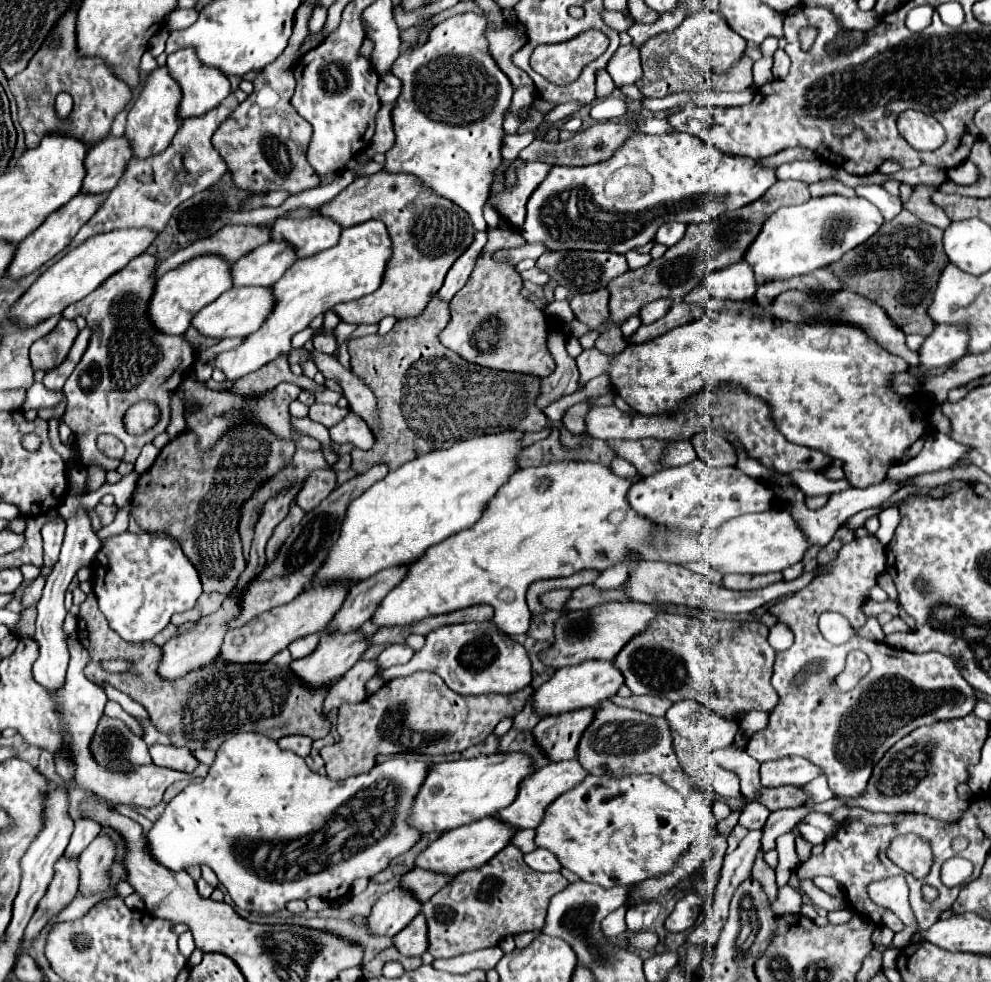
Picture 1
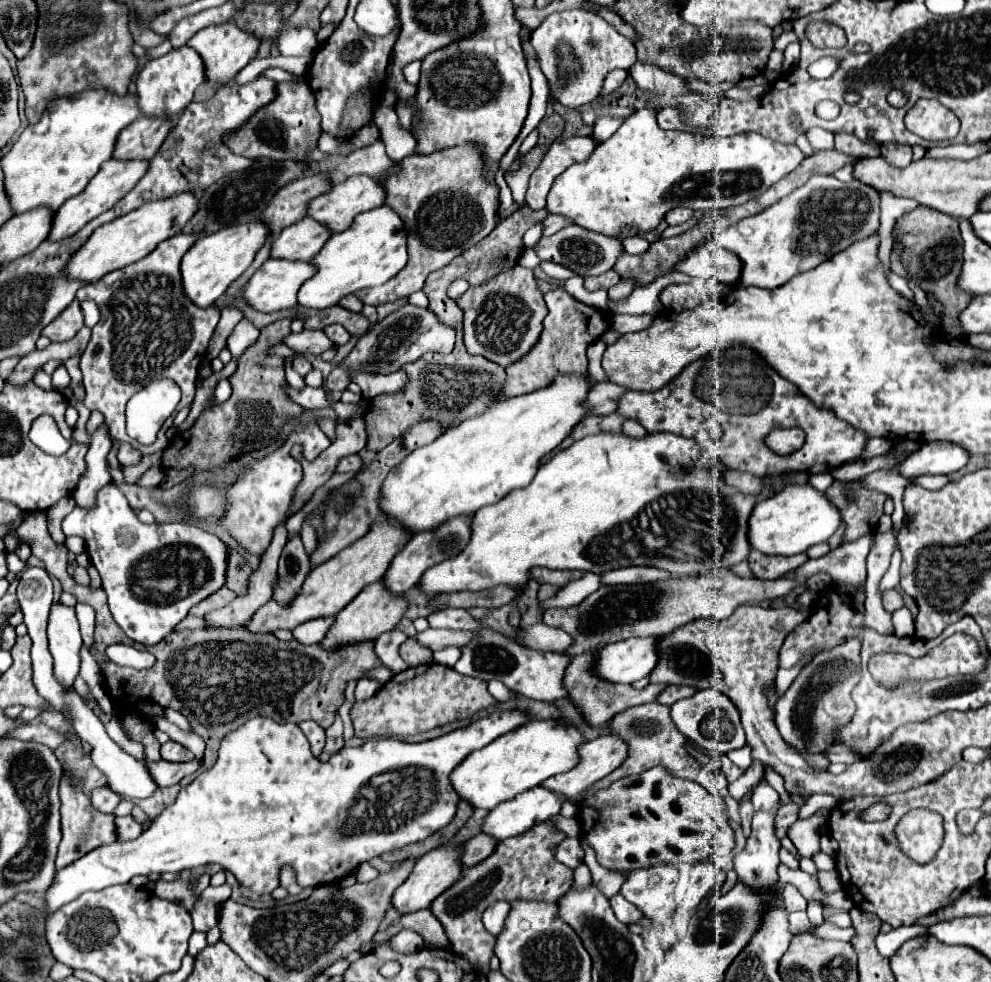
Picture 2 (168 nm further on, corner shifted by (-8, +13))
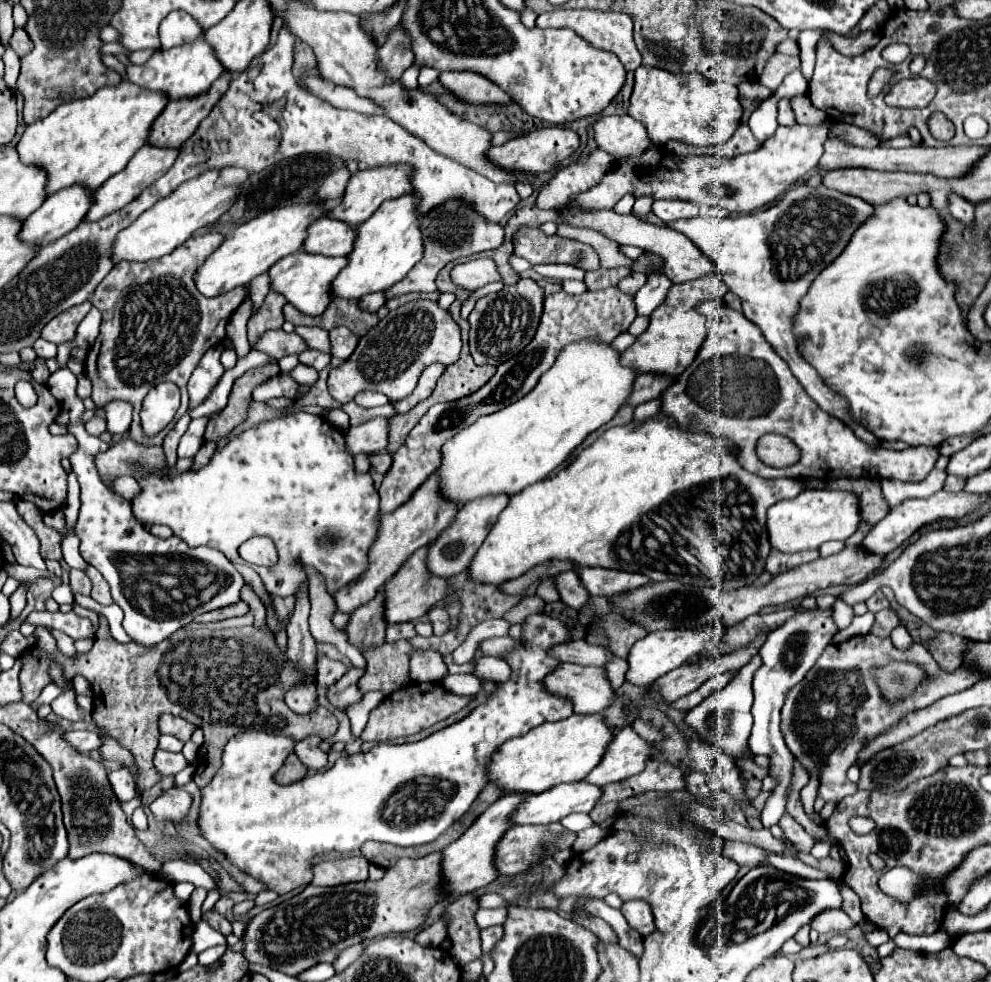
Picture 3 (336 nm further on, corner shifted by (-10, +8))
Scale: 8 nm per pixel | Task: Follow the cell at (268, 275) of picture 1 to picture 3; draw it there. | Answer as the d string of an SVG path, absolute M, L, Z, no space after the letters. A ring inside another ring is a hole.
M325 217L309 227L303 249L307 253L321 253L329 257L349 255L349 251L353 251L355 237L357 237L357 227L339 219Z

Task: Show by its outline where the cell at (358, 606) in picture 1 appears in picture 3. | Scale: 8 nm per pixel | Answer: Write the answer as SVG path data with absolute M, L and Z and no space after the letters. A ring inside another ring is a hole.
M513 495L481 497L481 499L473 499L473 503L463 505L459 515L457 515L457 519L453 521L453 525L447 527L443 531L443 535L439 535L433 541L433 547L429 549L429 557L427 557L429 571L433 575L439 575L439 577L453 577L453 575L459 575L465 569L469 569L469 563L471 563L475 551L481 547L481 543L489 535L489 527L497 521L497 515L509 505L511 497Z

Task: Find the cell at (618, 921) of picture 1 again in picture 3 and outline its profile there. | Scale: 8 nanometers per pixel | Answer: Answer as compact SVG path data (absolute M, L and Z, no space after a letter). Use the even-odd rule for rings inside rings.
M635 899L635 901L627 901L621 907L621 913L625 915L627 923L639 931L643 937L647 937L649 933L655 931L655 923L653 923L653 911L651 905L647 901Z

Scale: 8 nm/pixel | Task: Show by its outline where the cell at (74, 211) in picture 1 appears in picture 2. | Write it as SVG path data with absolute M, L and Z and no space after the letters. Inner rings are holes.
M107 160L103 162L103 166L99 168L99 172L95 174L95 178L87 184L87 188L75 196L75 198L69 198L55 214L53 214L53 220L51 220L51 230L49 230L49 236L47 240L63 240L63 238L69 238L73 236L75 232L79 232L87 222L91 222L95 216L103 214L105 210L109 210L117 200L121 200L129 190L131 186L135 186L139 182L139 178L145 174L147 170L147 162L145 160L125 160L125 162L119 162L119 160Z

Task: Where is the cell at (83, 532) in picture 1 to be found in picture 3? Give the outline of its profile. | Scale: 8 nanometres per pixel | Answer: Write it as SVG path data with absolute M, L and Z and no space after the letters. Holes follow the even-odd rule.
M125 401L107 403L103 407L103 411L105 411L105 419L107 419L107 431L111 435L125 433L133 421L133 407L129 407L129 403L125 403Z

